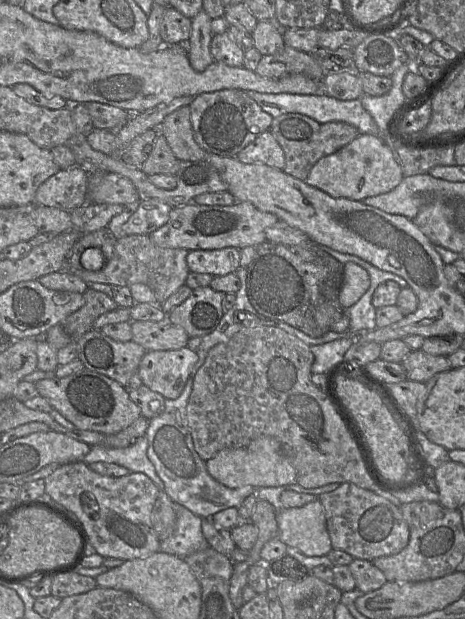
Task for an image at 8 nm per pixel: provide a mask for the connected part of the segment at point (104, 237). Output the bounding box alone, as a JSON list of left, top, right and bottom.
[68,228,117,269]

